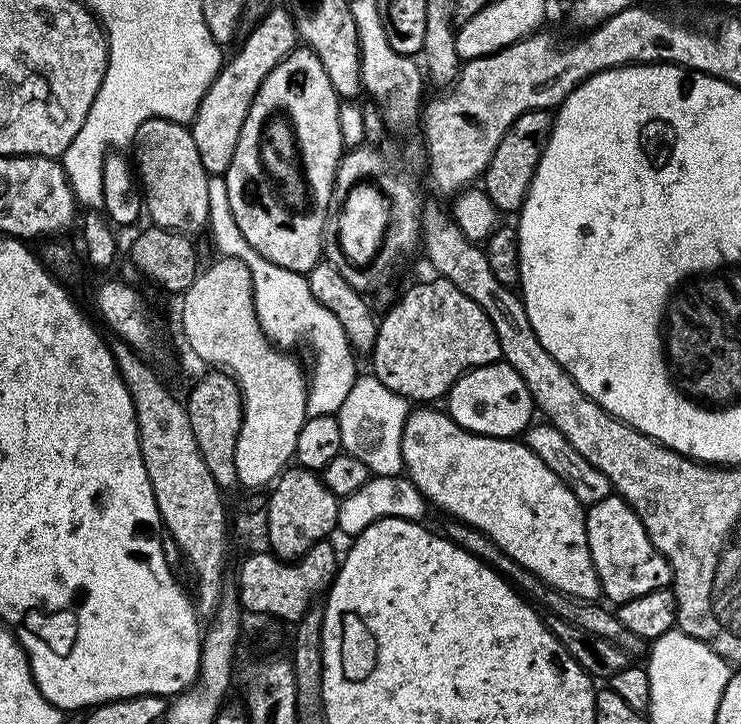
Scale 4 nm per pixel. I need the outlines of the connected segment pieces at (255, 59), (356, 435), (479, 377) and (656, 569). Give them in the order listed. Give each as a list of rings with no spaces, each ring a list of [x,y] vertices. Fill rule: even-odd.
[[[273,6],[251,25],[248,37],[239,41],[240,49],[223,61],[219,72],[211,77],[208,92],[198,106],[196,116],[190,122],[192,137],[198,145],[198,155],[209,177],[220,178],[227,172],[238,146],[238,134],[242,134],[242,122],[262,86],[262,82],[297,47],[296,24],[287,7]]]
[[[359,375],[350,388],[346,401],[342,402],[336,413],[342,431],[344,452],[358,458],[375,477],[399,477],[403,473],[401,436],[411,411],[411,403],[404,396],[387,390],[376,376]]]
[[[503,362],[487,364],[481,368],[471,368],[464,375],[457,378],[454,386],[450,386],[446,397],[446,411],[448,417],[453,420],[459,428],[466,432],[476,432],[479,436],[498,436],[501,438],[516,438],[521,435],[533,423],[534,405],[532,395],[518,370],[514,366]]]
[[[615,494],[602,498],[602,502],[589,504],[584,518],[586,538],[590,546],[590,558],[594,562],[596,577],[600,579],[600,591],[619,606],[630,602],[630,598],[642,598],[642,594],[650,594],[659,588],[668,588],[672,582],[672,568],[668,559],[650,542],[638,514],[620,496]]]

